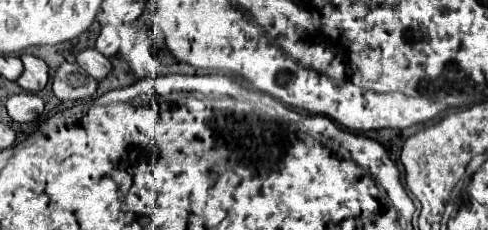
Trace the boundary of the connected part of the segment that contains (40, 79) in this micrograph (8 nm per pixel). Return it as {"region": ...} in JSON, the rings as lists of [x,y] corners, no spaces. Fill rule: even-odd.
{"region":[[[21,55],[21,61],[25,65],[23,75],[17,79],[17,85],[23,87],[29,93],[39,93],[47,81],[49,81],[49,67],[43,59],[33,55]]]}

